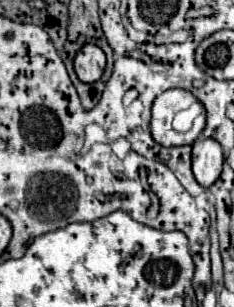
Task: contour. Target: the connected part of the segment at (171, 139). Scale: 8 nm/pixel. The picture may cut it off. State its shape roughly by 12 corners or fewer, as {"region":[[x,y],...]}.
{"region":[[168,89],[152,105],[150,133],[164,147],[190,145],[198,133],[178,133],[172,119],[199,101]]}

